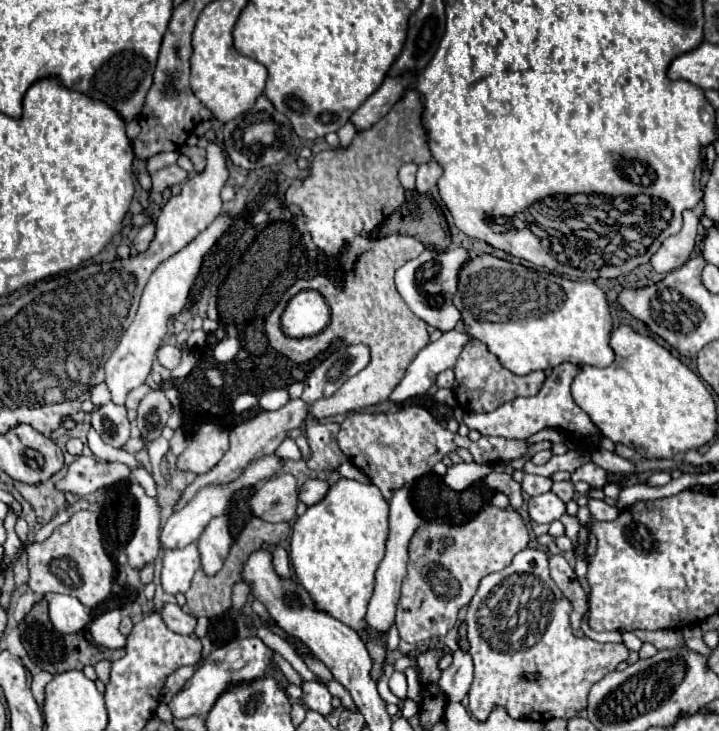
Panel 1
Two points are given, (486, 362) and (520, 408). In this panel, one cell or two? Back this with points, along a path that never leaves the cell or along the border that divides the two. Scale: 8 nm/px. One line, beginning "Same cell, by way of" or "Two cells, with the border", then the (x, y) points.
Two cells, with the border (465, 413), (491, 412), (492, 410), (499, 408), (502, 404), (511, 402), (516, 398), (535, 396), (540, 391), (542, 384), (545, 382), (547, 374)

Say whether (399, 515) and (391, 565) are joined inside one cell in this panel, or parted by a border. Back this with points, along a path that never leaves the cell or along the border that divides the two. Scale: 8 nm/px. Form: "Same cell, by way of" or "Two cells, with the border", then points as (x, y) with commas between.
Same cell, by way of (393, 539)

